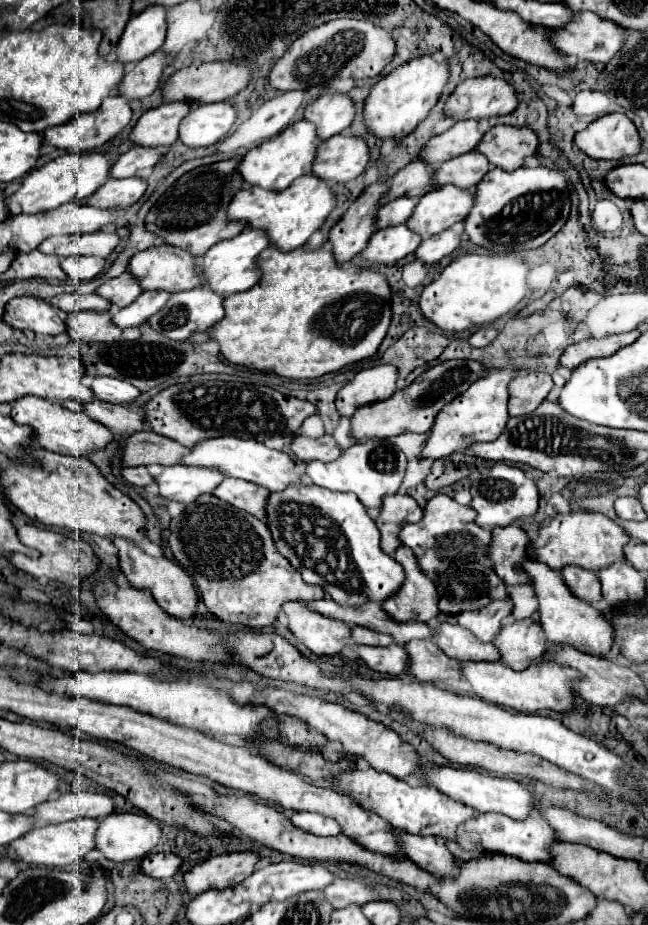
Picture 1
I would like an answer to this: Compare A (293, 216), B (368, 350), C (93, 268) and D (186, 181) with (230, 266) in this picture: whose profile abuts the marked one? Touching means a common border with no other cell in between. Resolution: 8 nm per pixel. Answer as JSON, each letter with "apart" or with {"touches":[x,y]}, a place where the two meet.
{"A":{"touches":[261,230]},"B":{"touches":[258,280]},"C":"apart","D":{"touches":[224,239]}}

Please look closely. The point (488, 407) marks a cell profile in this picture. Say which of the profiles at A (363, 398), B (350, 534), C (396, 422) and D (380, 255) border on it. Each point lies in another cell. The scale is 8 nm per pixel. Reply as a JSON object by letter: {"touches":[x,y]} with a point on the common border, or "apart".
{"A":"apart","B":"apart","C":{"touches":[452,400]},"D":"apart"}

